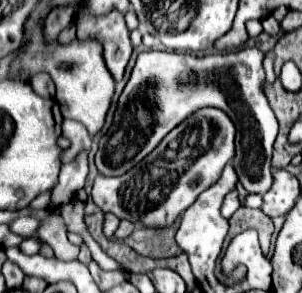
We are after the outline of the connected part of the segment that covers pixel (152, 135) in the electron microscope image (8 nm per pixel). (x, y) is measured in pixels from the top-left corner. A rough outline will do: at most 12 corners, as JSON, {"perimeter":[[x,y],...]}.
{"perimeter":[[259,48],[141,52],[95,166],[121,176],[199,108],[241,136],[233,168],[271,188],[279,126]]}

